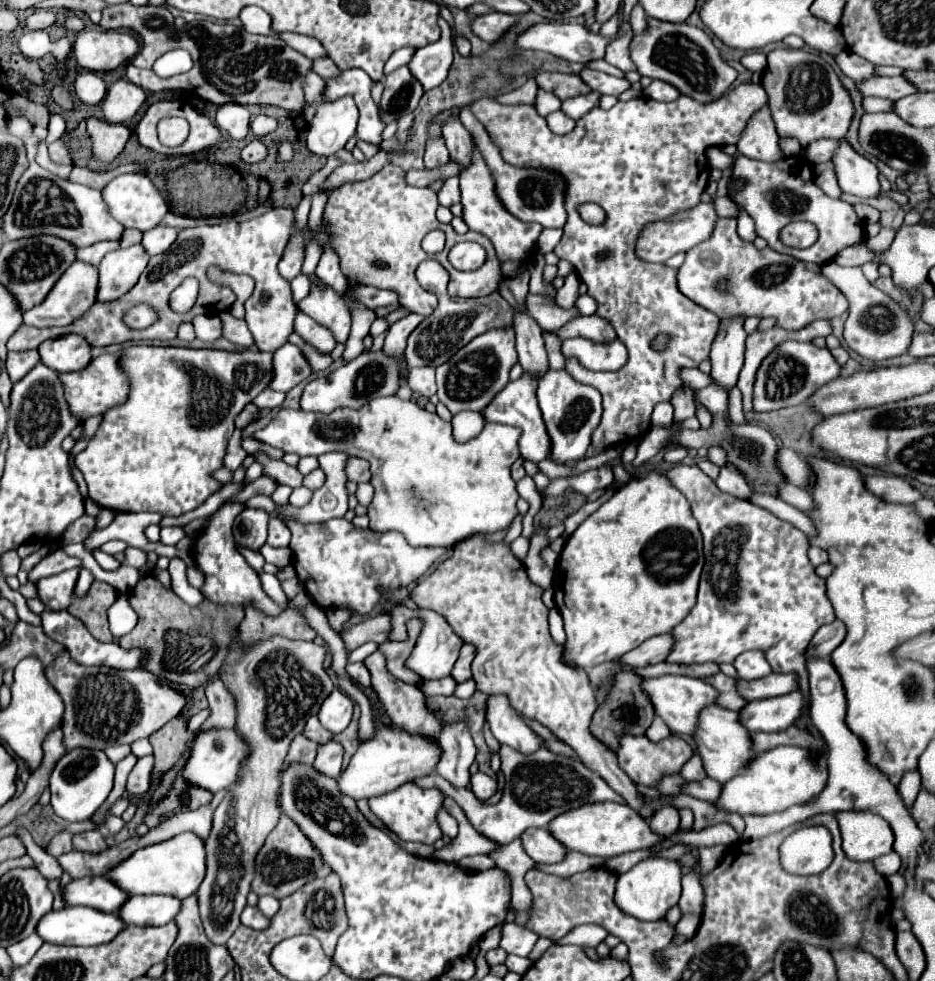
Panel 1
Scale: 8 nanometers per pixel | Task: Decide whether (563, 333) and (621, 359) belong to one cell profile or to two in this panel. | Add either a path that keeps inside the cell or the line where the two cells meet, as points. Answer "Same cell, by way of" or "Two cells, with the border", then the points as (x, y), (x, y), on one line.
Two cells, with the border (562, 340), (575, 337), (584, 337), (585, 339), (590, 339), (596, 342), (609, 342), (613, 341), (613, 339), (618, 338)

